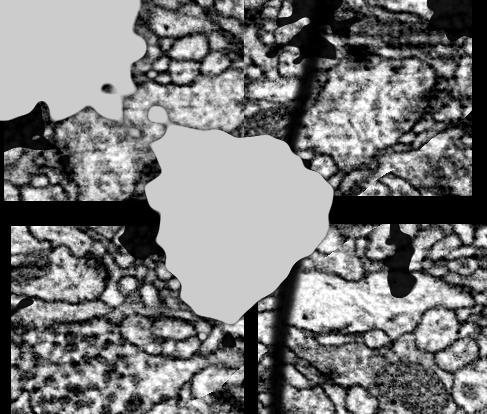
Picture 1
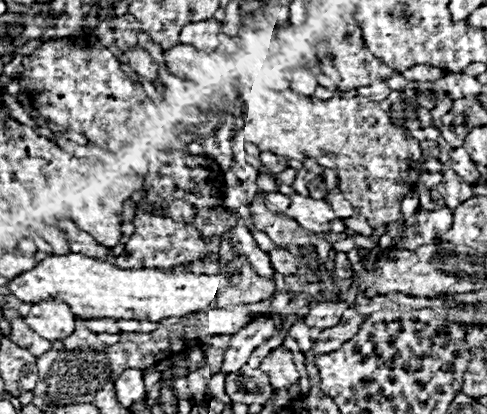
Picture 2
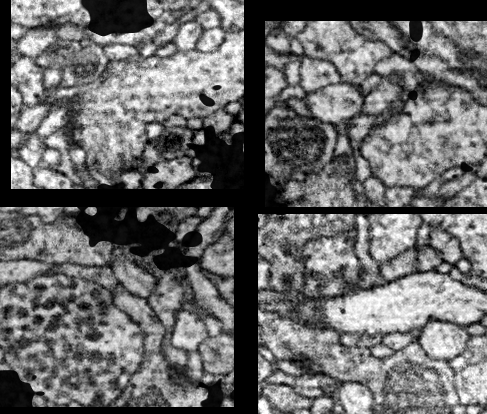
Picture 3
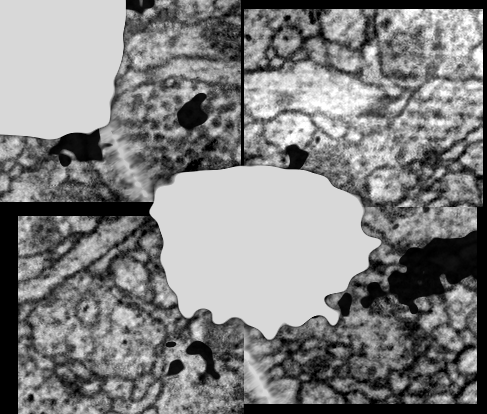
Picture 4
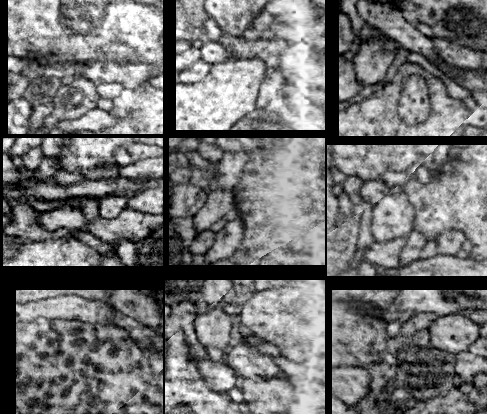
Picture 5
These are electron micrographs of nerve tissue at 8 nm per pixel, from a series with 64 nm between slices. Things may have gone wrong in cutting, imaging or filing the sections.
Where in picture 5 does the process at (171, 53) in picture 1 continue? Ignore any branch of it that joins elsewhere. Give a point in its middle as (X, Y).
(213, 51)

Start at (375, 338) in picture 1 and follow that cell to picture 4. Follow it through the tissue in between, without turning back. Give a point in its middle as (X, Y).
(335, 130)

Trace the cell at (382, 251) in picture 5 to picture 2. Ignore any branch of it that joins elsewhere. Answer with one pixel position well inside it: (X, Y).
(79, 241)

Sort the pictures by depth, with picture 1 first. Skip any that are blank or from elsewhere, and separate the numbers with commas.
1, 2, 3, 4, 5

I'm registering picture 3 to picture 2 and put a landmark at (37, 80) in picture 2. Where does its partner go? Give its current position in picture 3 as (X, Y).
(481, 124)

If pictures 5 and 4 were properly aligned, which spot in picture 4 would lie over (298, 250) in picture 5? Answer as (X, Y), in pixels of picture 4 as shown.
(445, 58)

